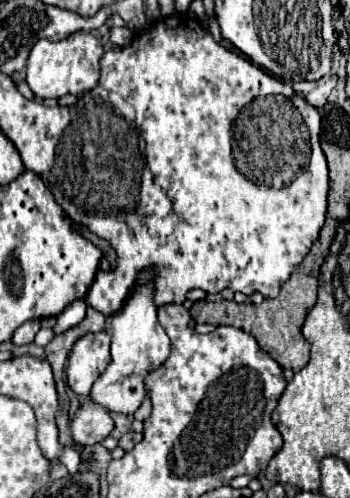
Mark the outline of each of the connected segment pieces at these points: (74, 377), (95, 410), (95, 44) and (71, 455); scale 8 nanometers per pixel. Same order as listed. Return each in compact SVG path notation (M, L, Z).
M107 331L85 333L73 343L67 363L67 381L77 395L87 397L93 381L107 369L111 361L109 343L111 335Z
M85 401L71 421L71 435L77 445L91 447L109 437L113 427L113 419L105 409L101 409L101 405Z
M77 31L69 35L65 41L37 41L37 45L29 53L27 61L27 83L31 91L41 99L59 99L67 93L81 95L93 89L99 81L99 59L103 55L103 45L97 37L85 31Z
M63 447L63 459L61 459L65 465L67 465L67 469L69 469L69 473L77 473L79 471L79 453L75 451L75 447Z

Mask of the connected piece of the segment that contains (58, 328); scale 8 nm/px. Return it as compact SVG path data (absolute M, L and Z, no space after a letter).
M83 299L73 301L73 303L57 317L57 325L53 327L53 331L55 331L55 333L63 333L65 329L71 329L71 327L77 325L79 321L83 321L85 309L87 309L87 305L85 305Z

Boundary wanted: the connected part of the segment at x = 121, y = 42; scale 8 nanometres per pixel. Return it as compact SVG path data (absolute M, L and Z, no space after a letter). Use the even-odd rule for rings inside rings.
M111 27L109 35L111 35L111 43L115 43L119 47L129 45L129 41L133 39L133 33L127 27Z

